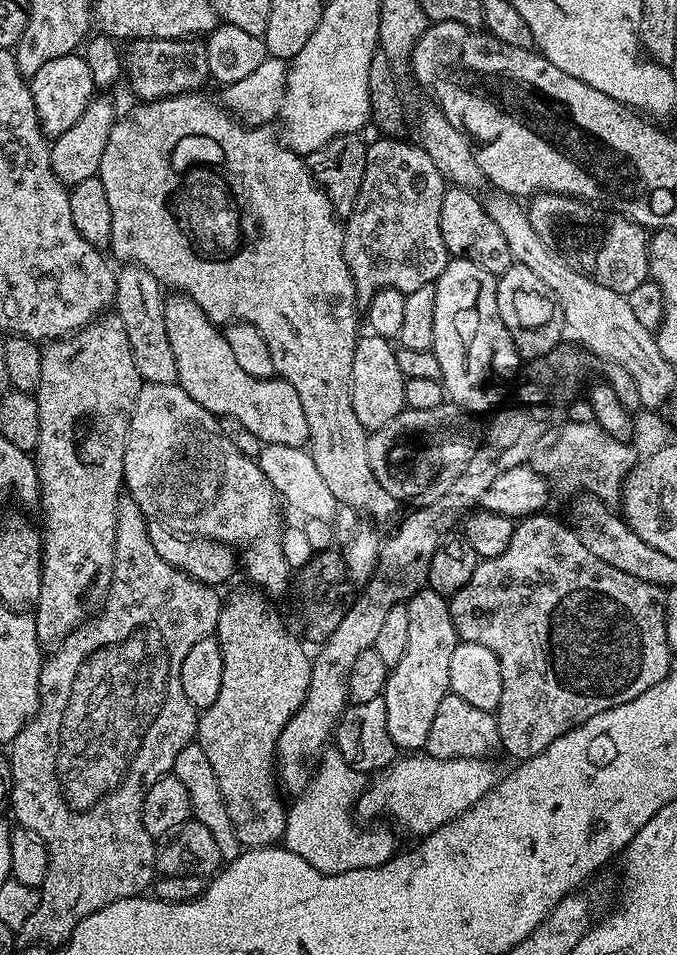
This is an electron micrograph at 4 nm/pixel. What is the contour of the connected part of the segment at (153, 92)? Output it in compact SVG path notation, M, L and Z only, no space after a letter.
M181 38L178 40L134 40L131 41L129 52L126 52L126 72L132 75L132 92L141 101L165 100L171 96L181 96L184 92L194 92L203 89L204 83L209 83L208 59L204 44L196 38Z

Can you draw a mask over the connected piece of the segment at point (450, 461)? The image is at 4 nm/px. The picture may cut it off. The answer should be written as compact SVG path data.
M445 402L442 406L434 406L434 410L410 410L396 415L386 426L382 426L376 432L371 433L368 438L368 453L370 454L370 470L374 470L374 478L382 482L382 490L390 494L397 502L413 500L416 506L427 506L438 502L446 490L466 470L470 458L474 458L478 447L478 430L471 415L464 409L456 407L451 402Z

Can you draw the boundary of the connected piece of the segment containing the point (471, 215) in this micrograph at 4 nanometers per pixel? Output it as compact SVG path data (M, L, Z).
M449 187L442 198L442 242L446 242L446 250L449 257L457 260L469 260L482 270L500 277L506 269L513 264L514 259L507 245L502 230L494 224L490 218L482 200L476 197L475 191L467 188Z

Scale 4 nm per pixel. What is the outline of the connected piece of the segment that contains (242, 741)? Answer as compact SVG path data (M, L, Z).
M240 592L223 601L214 633L222 650L222 690L218 690L214 706L199 713L196 725L198 743L206 750L206 758L218 777L218 790L222 790L226 814L230 814L234 834L238 834L245 849L266 848L283 837L288 814L285 797L278 787L276 743L298 706L302 706L312 673L312 660L304 653L303 646L284 629L279 614L270 605L263 604L259 600L261 597L253 592Z

